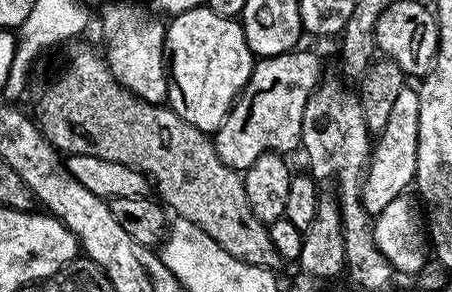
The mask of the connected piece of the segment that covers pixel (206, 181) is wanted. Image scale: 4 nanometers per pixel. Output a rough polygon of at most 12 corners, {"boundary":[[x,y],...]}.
{"boundary":[[75,51],[38,96],[58,152],[144,174],[235,260],[283,259],[212,137]]}

